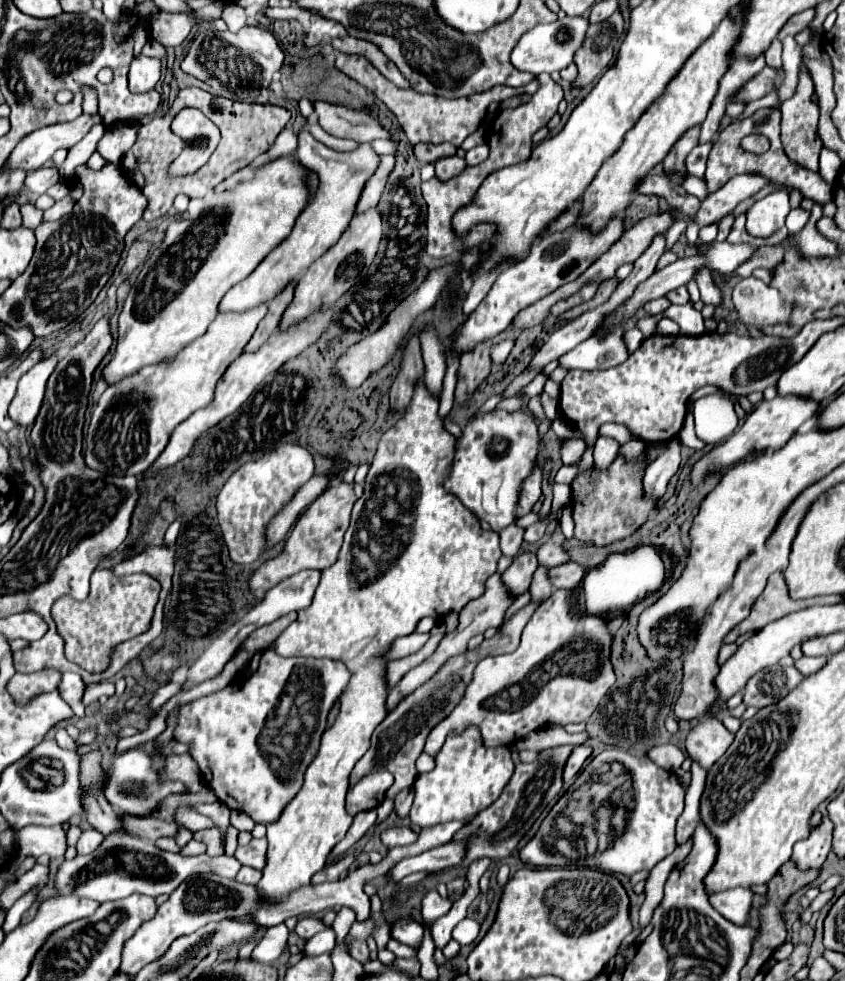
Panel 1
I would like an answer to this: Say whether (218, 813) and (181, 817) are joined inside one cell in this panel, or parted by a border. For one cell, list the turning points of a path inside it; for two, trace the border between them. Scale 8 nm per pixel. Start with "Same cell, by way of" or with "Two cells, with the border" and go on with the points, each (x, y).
Two cells, with the border (192, 806), (192, 808), (195, 811), (197, 811), (198, 813), (202, 813), (203, 815), (206, 815), (209, 819), (211, 819), (214, 826)

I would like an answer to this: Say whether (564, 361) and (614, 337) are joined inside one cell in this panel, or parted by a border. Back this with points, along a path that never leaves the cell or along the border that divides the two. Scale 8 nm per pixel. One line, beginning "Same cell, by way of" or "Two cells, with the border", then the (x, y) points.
Same cell, by way of (573, 360)

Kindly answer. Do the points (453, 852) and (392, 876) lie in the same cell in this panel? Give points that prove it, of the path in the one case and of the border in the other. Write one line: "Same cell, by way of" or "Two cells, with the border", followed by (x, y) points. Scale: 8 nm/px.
Same cell, by way of (452, 859), (435, 862)

